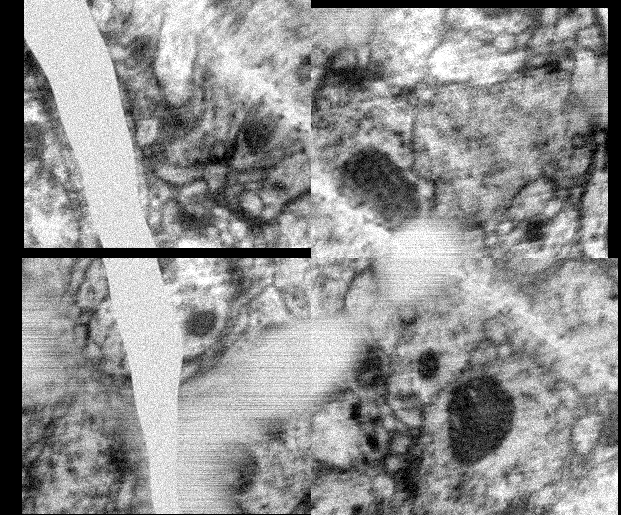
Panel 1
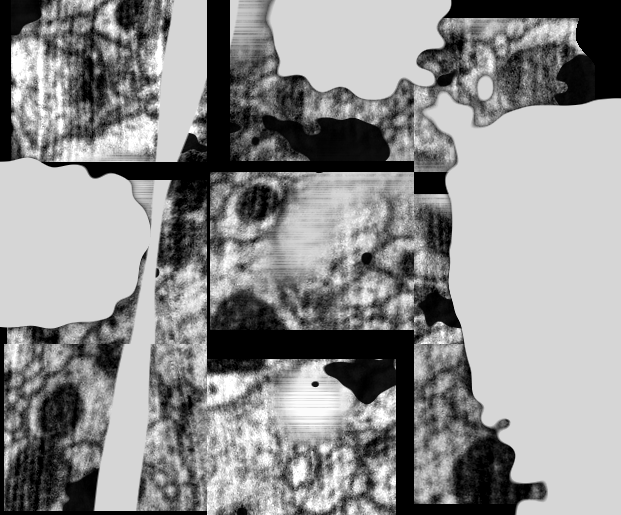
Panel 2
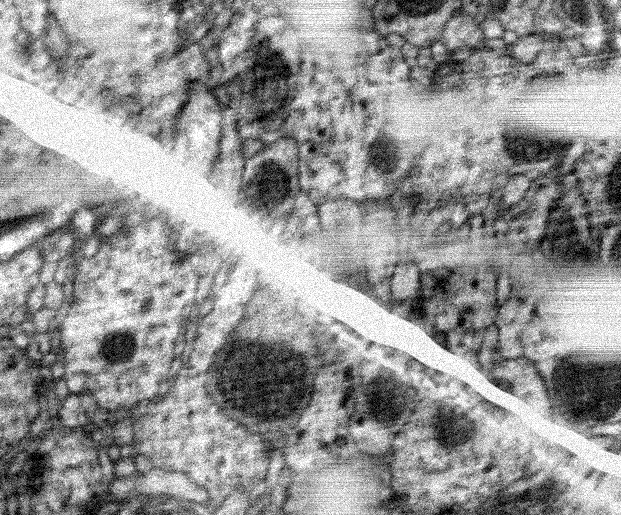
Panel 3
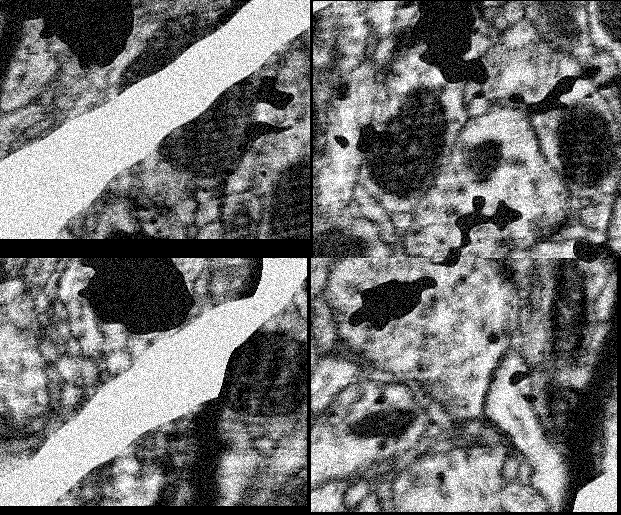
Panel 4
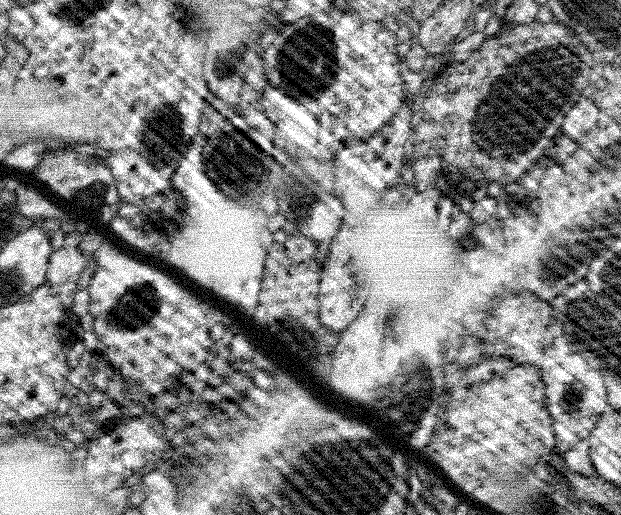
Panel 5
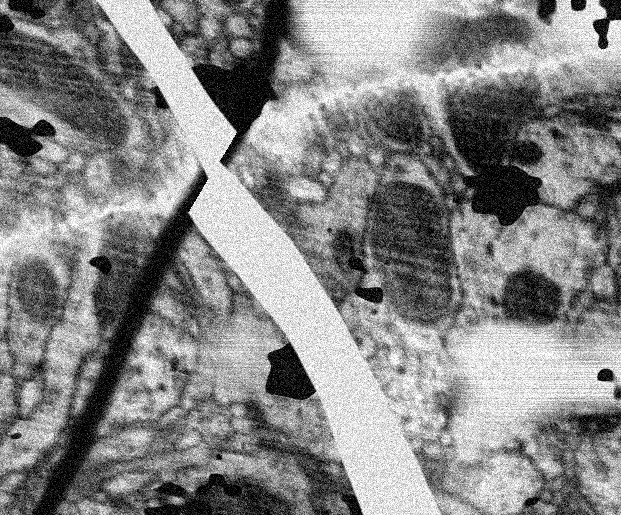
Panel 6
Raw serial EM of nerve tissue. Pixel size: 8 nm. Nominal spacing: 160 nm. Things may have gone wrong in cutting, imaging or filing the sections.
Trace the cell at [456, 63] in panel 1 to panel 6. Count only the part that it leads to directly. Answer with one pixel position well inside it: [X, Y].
[182, 5]

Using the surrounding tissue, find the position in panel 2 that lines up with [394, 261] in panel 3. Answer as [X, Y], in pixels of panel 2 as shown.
[355, 309]

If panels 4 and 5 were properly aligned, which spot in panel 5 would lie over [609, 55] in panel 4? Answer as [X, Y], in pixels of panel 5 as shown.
[599, 319]

